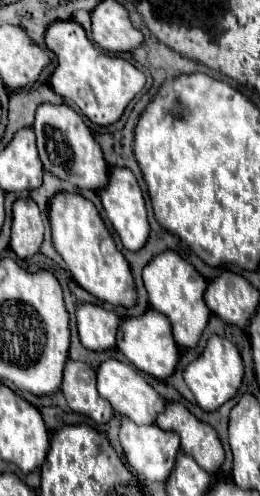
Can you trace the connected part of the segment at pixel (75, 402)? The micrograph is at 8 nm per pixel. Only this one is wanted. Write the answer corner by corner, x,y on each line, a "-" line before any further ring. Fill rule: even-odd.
66,361
62,393
72,411
88,415
96,423
108,423
114,415
112,405
96,391
96,371
82,361

